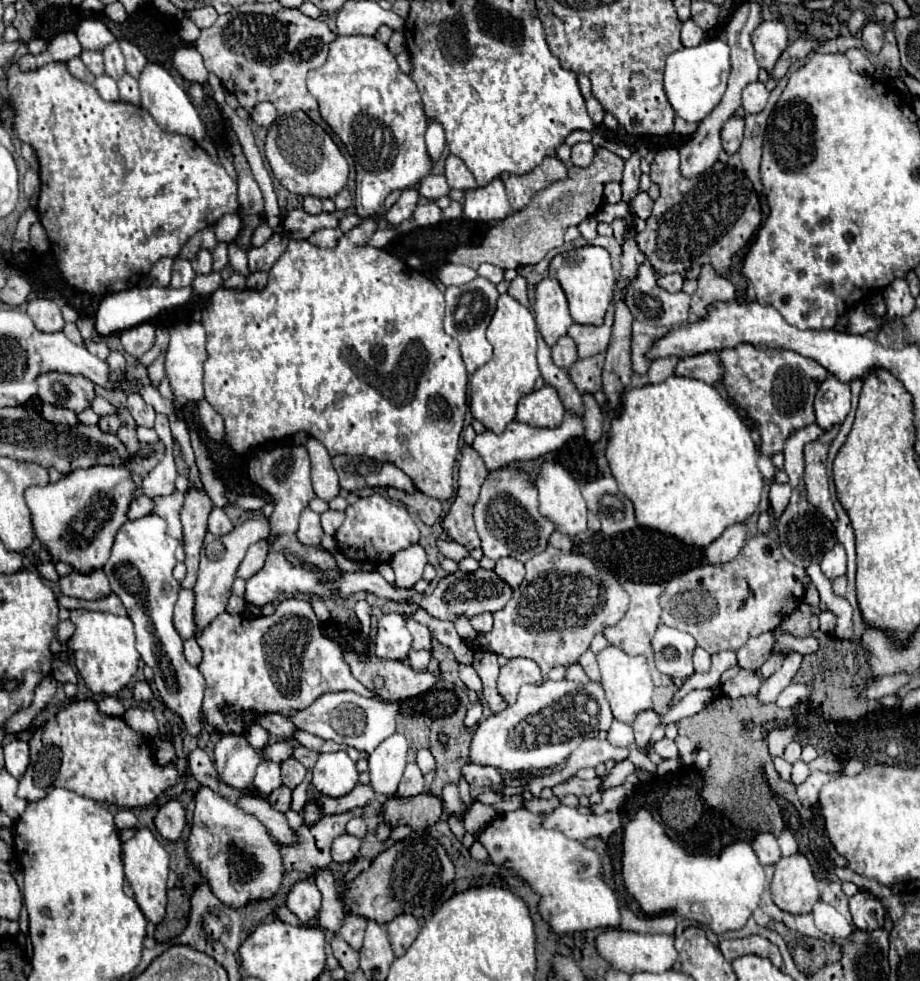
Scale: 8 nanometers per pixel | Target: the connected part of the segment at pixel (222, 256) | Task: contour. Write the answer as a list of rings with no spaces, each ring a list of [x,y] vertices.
[[[219,242],[212,251],[213,271],[220,272],[228,264],[228,248],[224,242]]]

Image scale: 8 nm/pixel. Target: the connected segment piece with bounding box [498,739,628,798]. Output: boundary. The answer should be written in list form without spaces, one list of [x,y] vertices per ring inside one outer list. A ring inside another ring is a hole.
[[[584,739],[566,759],[566,767],[560,773],[554,773],[546,777],[537,777],[532,779],[525,786],[512,787],[502,785],[498,790],[504,795],[520,795],[525,790],[530,791],[534,797],[540,797],[541,790],[545,787],[552,788],[570,777],[576,775],[578,769],[582,767],[596,767],[598,763],[606,763],[608,759],[614,761],[622,761],[626,759],[628,749],[626,747],[612,747],[608,741],[600,741],[600,739]]]

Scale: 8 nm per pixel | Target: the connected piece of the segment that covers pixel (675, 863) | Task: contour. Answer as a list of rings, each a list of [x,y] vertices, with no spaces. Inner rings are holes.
[[[640,809],[636,817],[624,827],[624,855],[622,855],[622,877],[628,893],[640,903],[642,911],[648,915],[654,913],[678,913],[682,917],[682,907],[692,907],[692,913],[696,913],[700,903],[700,923],[708,925],[716,935],[722,935],[726,931],[742,929],[752,915],[752,911],[760,903],[760,895],[764,891],[764,867],[758,863],[758,857],[754,855],[752,847],[744,841],[738,841],[734,845],[728,845],[720,855],[690,855],[686,849],[682,849],[676,841],[666,837],[666,831],[660,823],[646,811]]]

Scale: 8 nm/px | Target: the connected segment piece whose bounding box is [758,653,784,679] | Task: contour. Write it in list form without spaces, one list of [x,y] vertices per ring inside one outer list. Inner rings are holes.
[[[772,653],[770,655],[770,659],[760,667],[760,677],[762,679],[768,679],[772,673],[776,673],[780,667],[782,667],[782,661],[784,661],[784,657],[782,655],[778,655],[778,653]]]

